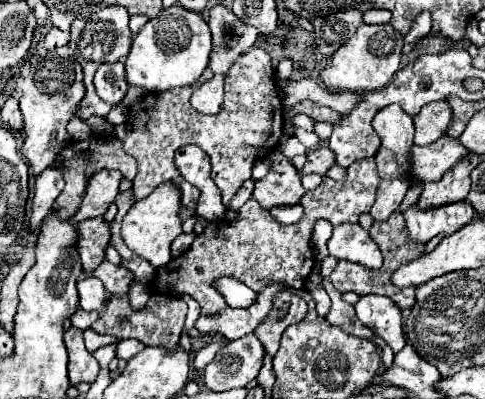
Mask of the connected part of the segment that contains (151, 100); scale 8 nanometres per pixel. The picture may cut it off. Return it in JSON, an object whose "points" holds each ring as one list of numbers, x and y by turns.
{"points":[[249,49,235,61,225,77,225,103,217,115,201,115,189,103,189,89,171,89,163,93,149,93,129,107,127,129,123,137,123,149,133,155,139,163,137,177,133,181,133,197,145,199,155,191,157,185,173,181,181,187,181,203,187,209,197,209,199,189,183,179,173,163,173,155,181,145,195,143,211,157,211,177,221,189,223,205,229,209,231,199,239,187,251,179,253,165,259,157,271,153,283,135,283,113,277,105,281,103,275,67,271,55,265,49]]}

